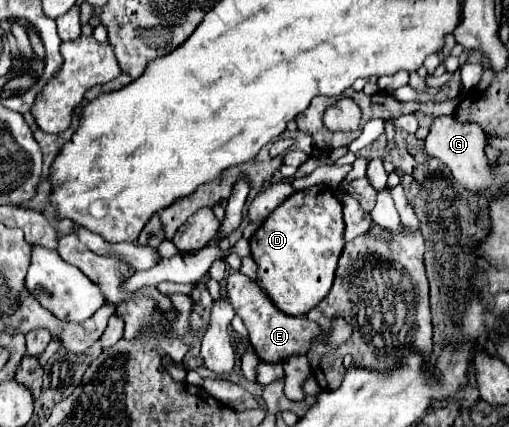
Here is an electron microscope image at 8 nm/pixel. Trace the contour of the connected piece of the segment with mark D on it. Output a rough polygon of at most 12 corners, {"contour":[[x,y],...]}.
{"contour":[[294,192],[250,246],[274,306],[306,316],[334,282],[342,204]]}

